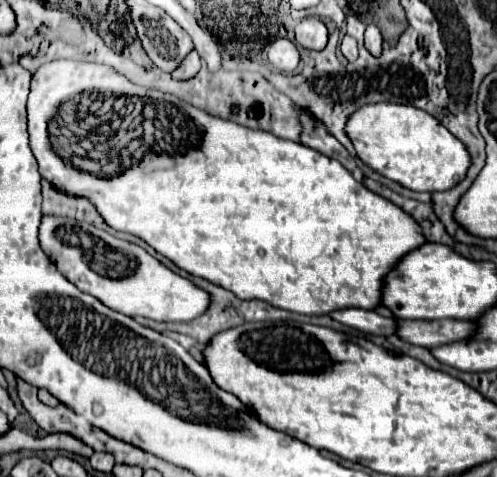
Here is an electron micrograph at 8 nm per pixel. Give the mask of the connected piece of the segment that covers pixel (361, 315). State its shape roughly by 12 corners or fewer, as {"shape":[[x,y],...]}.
{"shape":[[334,310],[330,318],[366,334],[390,336],[394,318],[372,310]]}

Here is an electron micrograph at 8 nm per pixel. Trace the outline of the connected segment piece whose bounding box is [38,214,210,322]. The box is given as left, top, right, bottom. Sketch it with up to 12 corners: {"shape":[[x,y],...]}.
{"shape":[[44,214],[42,250],[126,316],[188,322],[210,296],[144,248]]}

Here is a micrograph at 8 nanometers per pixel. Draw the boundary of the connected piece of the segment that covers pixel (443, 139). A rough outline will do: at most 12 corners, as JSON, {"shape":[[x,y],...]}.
{"shape":[[366,104],[356,156],[414,192],[456,186],[466,146],[410,104]]}

